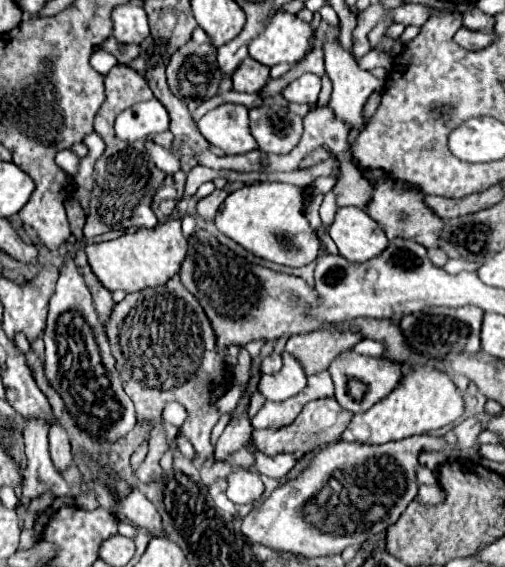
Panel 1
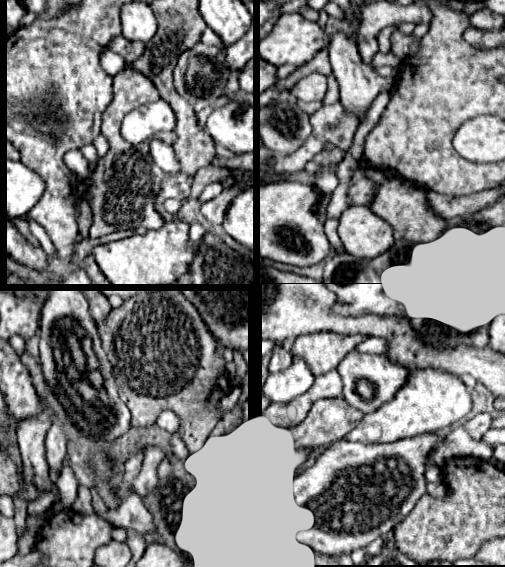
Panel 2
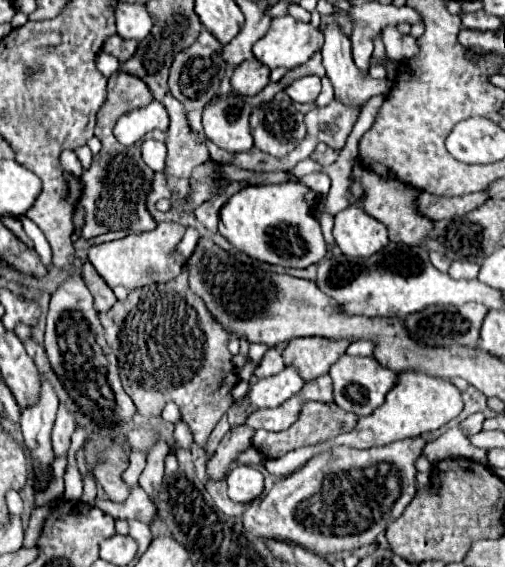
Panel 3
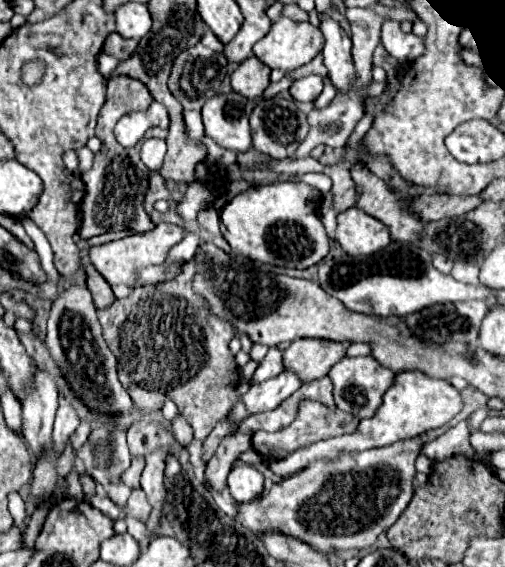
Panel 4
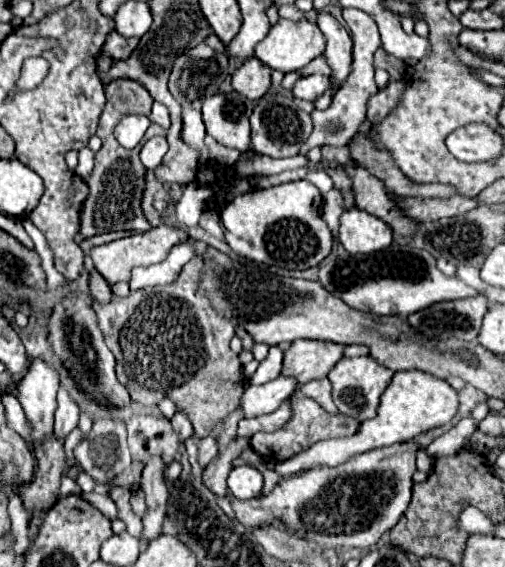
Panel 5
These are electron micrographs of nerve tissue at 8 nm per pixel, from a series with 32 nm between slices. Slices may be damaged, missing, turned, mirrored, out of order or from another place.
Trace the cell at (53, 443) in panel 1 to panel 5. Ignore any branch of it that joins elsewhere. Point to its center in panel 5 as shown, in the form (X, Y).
(67, 420)

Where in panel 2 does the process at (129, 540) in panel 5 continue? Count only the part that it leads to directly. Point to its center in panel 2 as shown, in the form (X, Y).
(114, 558)

